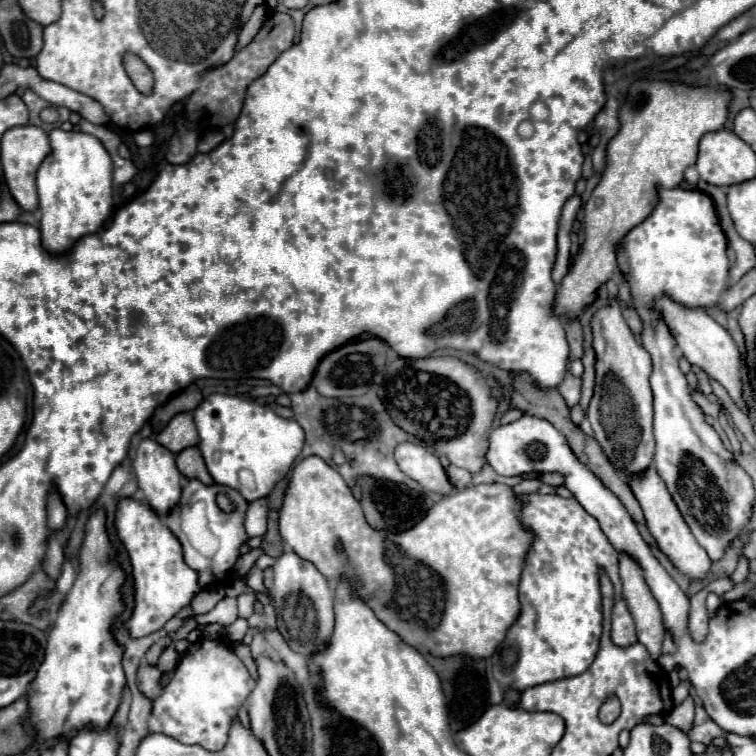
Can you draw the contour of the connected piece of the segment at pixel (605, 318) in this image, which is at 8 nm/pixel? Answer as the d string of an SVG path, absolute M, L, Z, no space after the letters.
M615 301L593 317L593 347L597 353L597 379L587 417L611 465L623 477L637 477L651 467L655 453L653 393L649 387L649 375L653 371L651 355L635 341Z

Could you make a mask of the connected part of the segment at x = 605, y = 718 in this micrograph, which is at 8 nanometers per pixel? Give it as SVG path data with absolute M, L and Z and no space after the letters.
M609 695L607 701L601 705L599 709L599 719L603 723L613 723L621 713L621 705L619 705L619 699L615 695Z

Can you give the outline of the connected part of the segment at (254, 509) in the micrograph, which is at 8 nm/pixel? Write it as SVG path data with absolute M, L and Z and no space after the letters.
M257 499L249 503L249 509L245 513L247 537L261 537L263 531L267 531L267 511L269 511L267 499Z

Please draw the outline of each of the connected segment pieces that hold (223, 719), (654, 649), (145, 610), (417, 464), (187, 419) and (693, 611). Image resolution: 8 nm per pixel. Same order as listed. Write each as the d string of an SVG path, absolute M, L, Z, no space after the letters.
M199 639L181 655L161 697L153 701L153 717L161 721L165 735L187 745L219 751L227 743L227 727L237 717L237 709L245 705L251 687L255 687L255 681L241 659L229 649L227 639Z
M619 555L619 569L623 581L623 597L635 621L637 641L645 645L649 657L657 661L665 635L659 605L655 603L651 591L647 591L647 583L639 571L639 565L629 555Z
M123 499L115 517L119 539L123 541L135 575L135 609L127 621L127 631L131 637L145 637L159 631L173 615L177 615L191 599L201 591L199 573L191 569L183 559L183 547L159 515L155 515L147 505L135 503L133 499Z
M401 443L395 449L395 461L399 469L417 481L423 489L439 493L439 495L451 495L453 485L449 483L445 469L439 463L439 457L431 455L421 443Z
M191 413L175 415L171 419L171 423L159 435L155 435L155 441L159 445L163 445L165 449L169 449L173 455L181 453L187 447L197 445L199 443L199 435L195 431L193 415Z
M701 589L697 595L691 597L691 609L689 609L689 633L695 641L703 641L707 635L707 623L709 615L705 609L705 597L707 589Z

